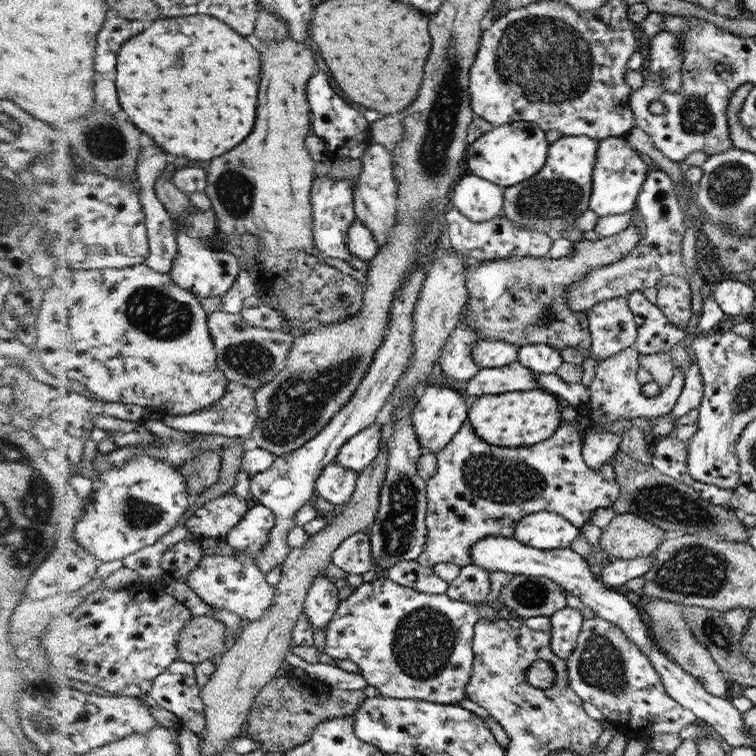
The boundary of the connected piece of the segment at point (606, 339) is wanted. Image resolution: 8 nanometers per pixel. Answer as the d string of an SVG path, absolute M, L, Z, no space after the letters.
M626 296L609 298L593 304L584 312L588 316L591 334L590 351L598 357L598 364L626 348L636 348L637 328L632 310L628 307Z

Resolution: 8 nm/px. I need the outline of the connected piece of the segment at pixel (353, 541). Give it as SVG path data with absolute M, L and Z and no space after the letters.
M360 532L348 537L333 552L333 563L342 568L348 575L366 577L366 572L374 568L373 554L370 553L372 542L366 532Z

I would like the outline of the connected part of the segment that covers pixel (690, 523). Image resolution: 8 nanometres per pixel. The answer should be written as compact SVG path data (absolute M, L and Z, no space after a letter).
M618 450L612 456L612 468L616 472L616 482L621 487L621 496L612 506L615 514L638 515L673 535L708 534L726 541L738 542L744 542L748 538L748 528L734 513L700 498L700 494L690 486L662 474L652 465L642 464Z

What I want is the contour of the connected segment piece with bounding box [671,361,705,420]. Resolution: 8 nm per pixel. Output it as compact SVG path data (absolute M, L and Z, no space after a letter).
M696 362L686 369L685 372L685 386L683 387L674 408L671 413L674 419L684 416L690 410L698 408L701 405L702 398L704 397L705 382L703 382L702 375L700 374L700 367Z

